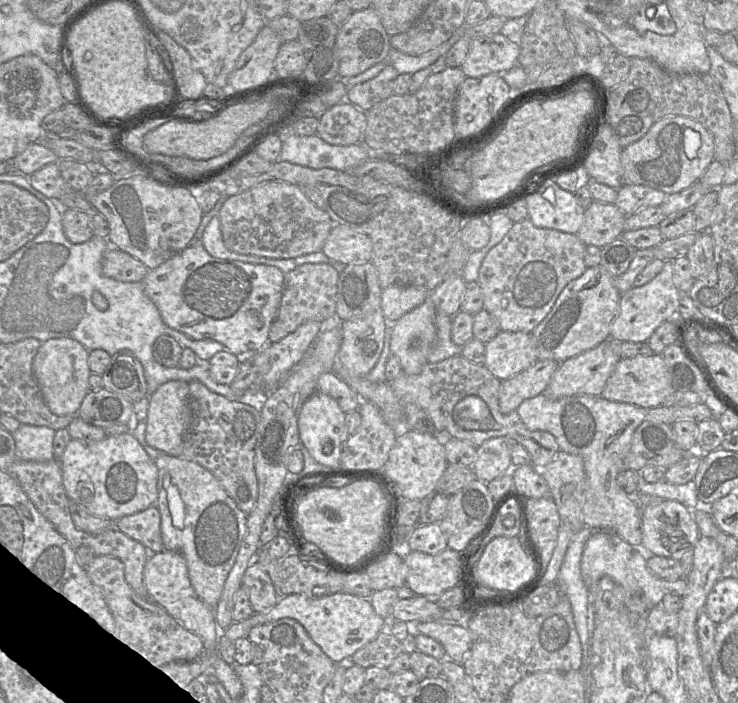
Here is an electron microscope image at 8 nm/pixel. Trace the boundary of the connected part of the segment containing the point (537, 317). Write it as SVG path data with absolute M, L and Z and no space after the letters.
M529 218L514 223L480 266L477 282L483 293L483 309L496 318L501 331L532 333L565 286L587 269L586 247L577 234L538 228Z

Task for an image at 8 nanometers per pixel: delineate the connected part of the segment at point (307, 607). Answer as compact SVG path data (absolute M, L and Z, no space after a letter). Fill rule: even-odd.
M343 591L318 599L290 594L279 597L278 602L267 612L254 613L246 620L233 622L225 629L225 637L234 643L238 638L247 637L253 627L282 618L291 618L299 622L335 664L346 664L356 651L373 641L387 624L387 620L375 612L369 598L361 598Z

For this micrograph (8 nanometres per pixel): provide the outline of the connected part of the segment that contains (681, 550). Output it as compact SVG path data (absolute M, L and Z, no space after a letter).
M659 500L641 509L642 548L647 554L681 560L685 553L694 550L700 532L693 512L678 501Z

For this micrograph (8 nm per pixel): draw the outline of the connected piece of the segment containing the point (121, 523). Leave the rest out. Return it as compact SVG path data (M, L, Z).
M155 506L118 519L116 528L129 538L139 542L151 553L164 550L160 531L160 513Z

